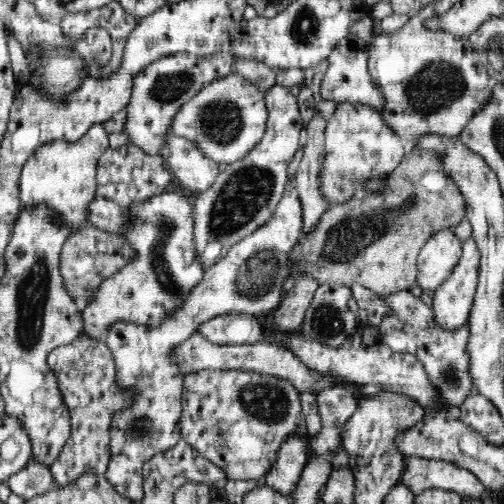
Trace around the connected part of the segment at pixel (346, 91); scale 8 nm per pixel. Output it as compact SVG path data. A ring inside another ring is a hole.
M340 39L334 51L327 59L328 70L324 73L320 85L320 94L324 100L344 101L351 103L366 103L372 105L377 111L382 110L381 93L372 84L370 73L368 72L368 58L370 45L358 40Z

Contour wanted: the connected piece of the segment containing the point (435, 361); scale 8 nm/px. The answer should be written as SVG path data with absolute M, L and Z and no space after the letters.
M410 290L400 291L399 293L390 294L388 297L382 296L382 299L388 303L390 312L384 316L384 320L380 322L380 333L383 334L383 341L397 353L410 353L418 356L422 364L426 364L424 368L430 384L433 385L437 398L440 398L440 406L442 410L450 410L454 406L460 406L474 392L474 375L471 374L471 355L468 354L467 344L468 338L471 336L471 319L452 330L440 327L438 317L432 307L428 307L420 298L412 295Z

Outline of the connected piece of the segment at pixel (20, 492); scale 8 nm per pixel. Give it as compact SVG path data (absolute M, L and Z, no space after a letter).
M32 459L23 470L7 481L7 485L14 494L25 501L57 488L53 482L50 467L38 465Z

